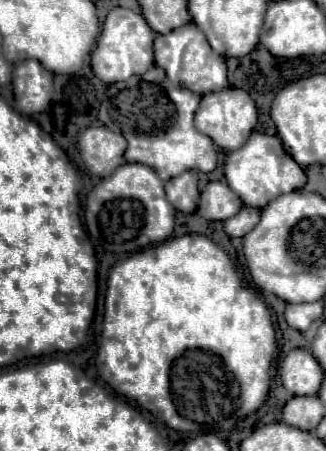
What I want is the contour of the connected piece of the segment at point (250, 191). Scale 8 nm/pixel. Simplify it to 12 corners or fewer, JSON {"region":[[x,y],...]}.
{"region":[[254,131],[224,175],[258,209],[306,185],[276,135]]}

